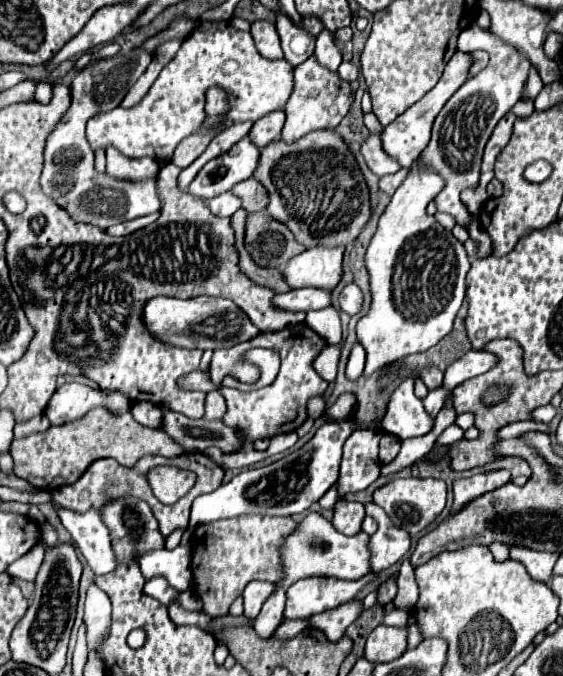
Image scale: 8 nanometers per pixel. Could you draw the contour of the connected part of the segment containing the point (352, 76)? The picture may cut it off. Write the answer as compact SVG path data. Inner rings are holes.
M342 63L340 67L338 67L338 75L340 75L340 79L344 79L344 81L356 81L356 77L358 77L358 67L354 65L354 63Z

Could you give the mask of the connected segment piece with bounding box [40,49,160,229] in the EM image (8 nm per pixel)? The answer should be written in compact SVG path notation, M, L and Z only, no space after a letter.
M132 49L126 55L102 59L82 69L70 85L72 103L68 111L62 115L62 119L56 123L54 131L46 139L40 187L44 195L52 197L62 209L66 209L68 215L76 223L90 223L100 229L106 229L108 225L114 223L114 219L116 223L122 223L122 221L130 221L136 217L144 217L160 209L156 187L150 179L144 183L128 183L128 181L118 181L108 175L96 173L94 171L94 153L90 151L86 135L84 135L86 121L100 111L118 107L124 95L128 93L130 85L146 71L150 61L152 57L146 51Z

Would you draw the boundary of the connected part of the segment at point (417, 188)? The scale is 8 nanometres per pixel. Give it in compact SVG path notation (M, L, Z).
M414 163L410 167L408 179L396 189L392 201L380 215L378 229L368 245L364 263L366 263L368 277L370 277L372 303L370 303L370 311L356 325L358 341L362 343L368 355L366 369L364 369L364 373L368 375L372 375L374 371L378 371L380 367L392 361L398 361L412 353L428 351L430 347L434 347L442 337L446 337L452 331L454 317L464 301L466 273L470 269L468 256L471 261L477 258L477 244L469 238L462 245L434 217L426 215L426 205L436 197L436 193L440 193L440 189L442 189L442 179L428 169L424 171L418 169L418 163Z

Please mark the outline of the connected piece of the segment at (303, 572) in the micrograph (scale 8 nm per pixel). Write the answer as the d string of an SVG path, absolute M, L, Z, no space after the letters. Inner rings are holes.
M310 511L298 525L296 529L284 539L282 547L280 547L280 567L282 567L282 579L276 581L276 589L274 593L268 597L268 601L264 603L260 615L256 617L254 623L254 631L268 639L274 629L280 625L282 621L282 597L286 593L286 589L296 583L298 579L304 577L312 577L312 575L324 575L324 577L336 577L336 579L360 579L360 575L370 573L368 571L368 535L366 533L356 533L352 537L340 533L334 529L334 525L318 511Z

